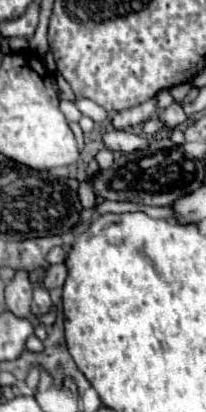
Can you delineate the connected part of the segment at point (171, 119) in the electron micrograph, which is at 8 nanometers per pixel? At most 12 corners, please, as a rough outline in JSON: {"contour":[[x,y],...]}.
{"contour":[[178,103],[160,111],[168,129],[182,125],[188,119]]}

